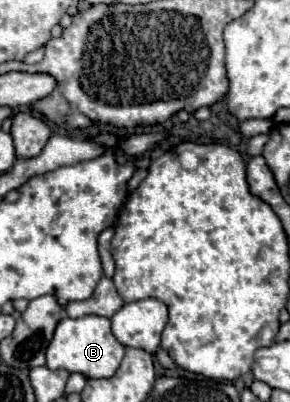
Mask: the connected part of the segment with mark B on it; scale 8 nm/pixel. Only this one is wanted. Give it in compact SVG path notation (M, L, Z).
M84 316L84 318L62 318L56 326L54 338L46 348L46 366L50 370L64 368L78 372L86 378L112 378L124 358L124 346L114 338L108 318Z

